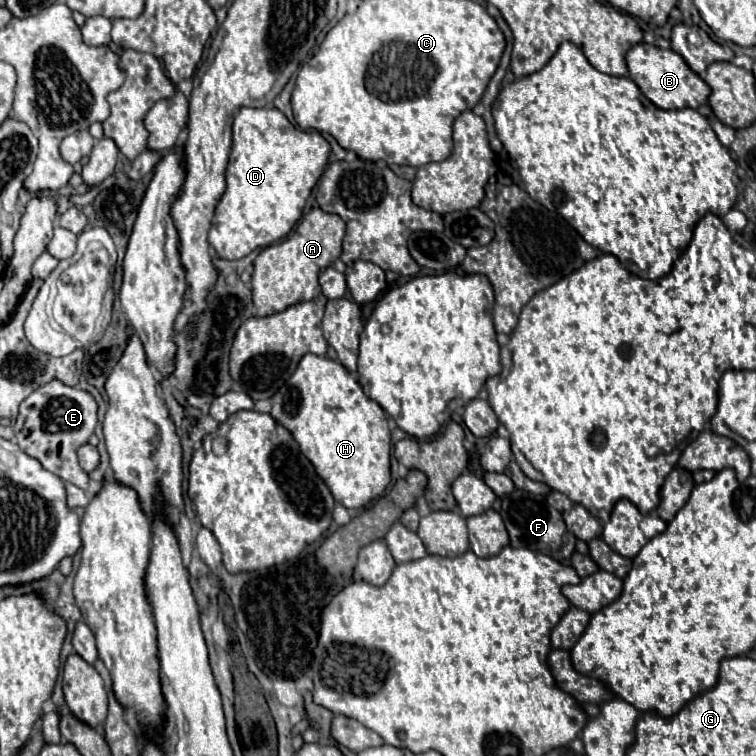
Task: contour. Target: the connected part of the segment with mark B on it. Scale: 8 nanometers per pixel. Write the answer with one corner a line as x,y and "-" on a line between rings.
638,43
628,51
626,65
630,71
630,79
660,109
684,109
684,107
698,109
710,97
710,87
672,49
660,49
656,45

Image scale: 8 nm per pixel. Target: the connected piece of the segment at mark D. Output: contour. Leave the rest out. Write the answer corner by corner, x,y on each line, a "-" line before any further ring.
242,107
234,117
226,191
216,205
210,245
224,259
242,259
256,247
284,239
302,215
312,187
328,164
330,143
318,131
294,127
276,107

